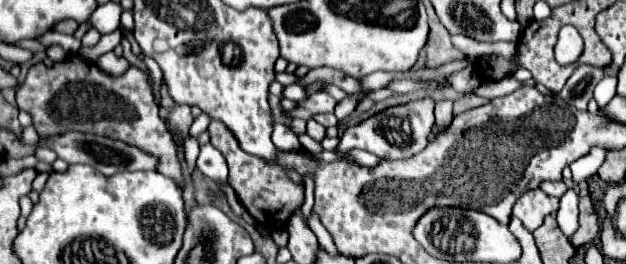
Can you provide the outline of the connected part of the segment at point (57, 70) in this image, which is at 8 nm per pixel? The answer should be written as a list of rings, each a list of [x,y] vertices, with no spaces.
[[[77,53],[53,63],[53,67],[35,63],[27,71],[23,85],[17,89],[17,103],[21,111],[27,111],[33,117],[33,127],[41,139],[69,131],[121,139],[149,151],[151,155],[157,155],[157,171],[171,177],[179,187],[183,185],[183,173],[172,135],[159,119],[159,107],[153,101],[149,75],[139,67],[129,67],[123,75],[115,77]]]

